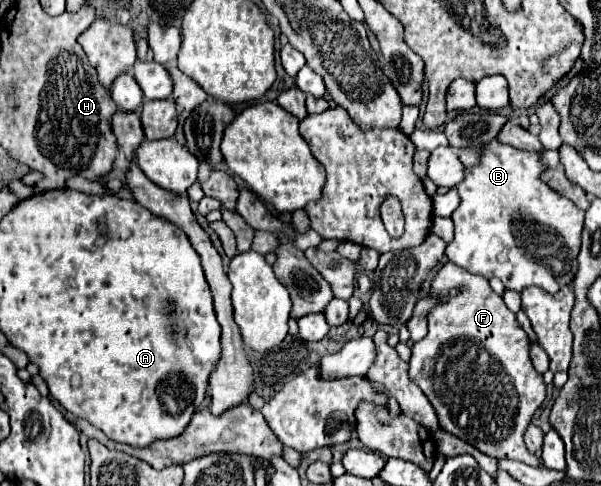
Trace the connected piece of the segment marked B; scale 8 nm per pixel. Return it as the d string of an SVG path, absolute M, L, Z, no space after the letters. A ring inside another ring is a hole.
M499 140L483 144L479 162L467 168L465 180L455 186L461 196L461 204L451 216L455 224L455 238L447 246L447 258L487 280L495 276L505 284L505 288L517 292L535 284L549 294L555 294L561 286L571 284L577 272L575 258L581 248L585 212L541 180L541 174L545 170L547 166L541 162L541 156L537 152L519 150ZM517 214L527 214L541 226L539 230L555 230L565 240L569 262L567 272L561 274L551 270L529 250L521 248L521 244L513 236L513 222L517 220Z

